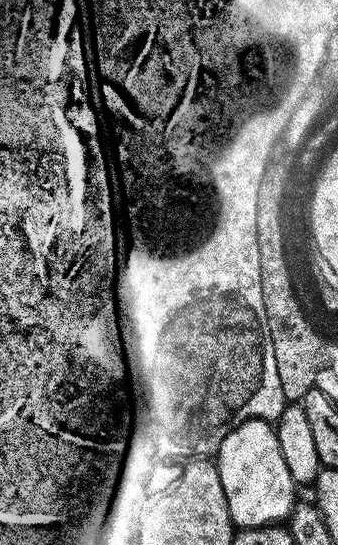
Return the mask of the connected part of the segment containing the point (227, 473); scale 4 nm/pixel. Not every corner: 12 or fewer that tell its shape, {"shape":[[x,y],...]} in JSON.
{"shape":[[268,420],[223,438],[234,525],[288,521],[295,485]]}

